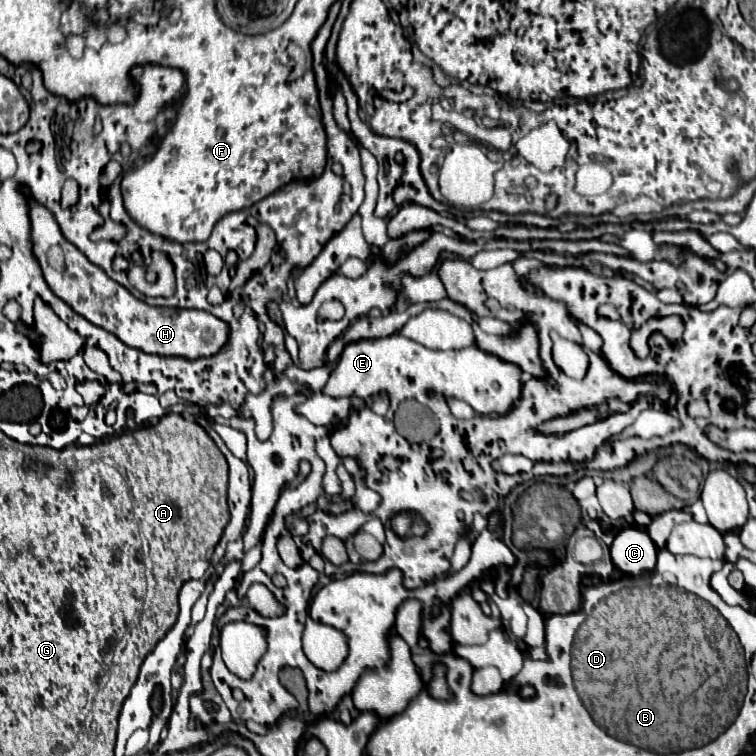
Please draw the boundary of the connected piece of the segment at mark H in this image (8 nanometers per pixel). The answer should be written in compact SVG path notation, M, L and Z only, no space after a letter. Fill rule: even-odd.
M22 185L22 195L28 203L28 215L32 225L32 253L40 263L42 275L48 287L66 301L78 315L90 323L114 333L122 343L144 351L148 355L160 357L184 357L196 361L200 357L212 357L228 343L230 325L216 315L200 309L172 309L172 307L150 307L148 303L136 299L126 287L112 281L100 267L92 265L84 253L80 253L72 243L64 243L64 235L54 219L54 215L40 205L30 191ZM52 245L60 245L64 251L64 269L56 271L48 265L46 253Z

